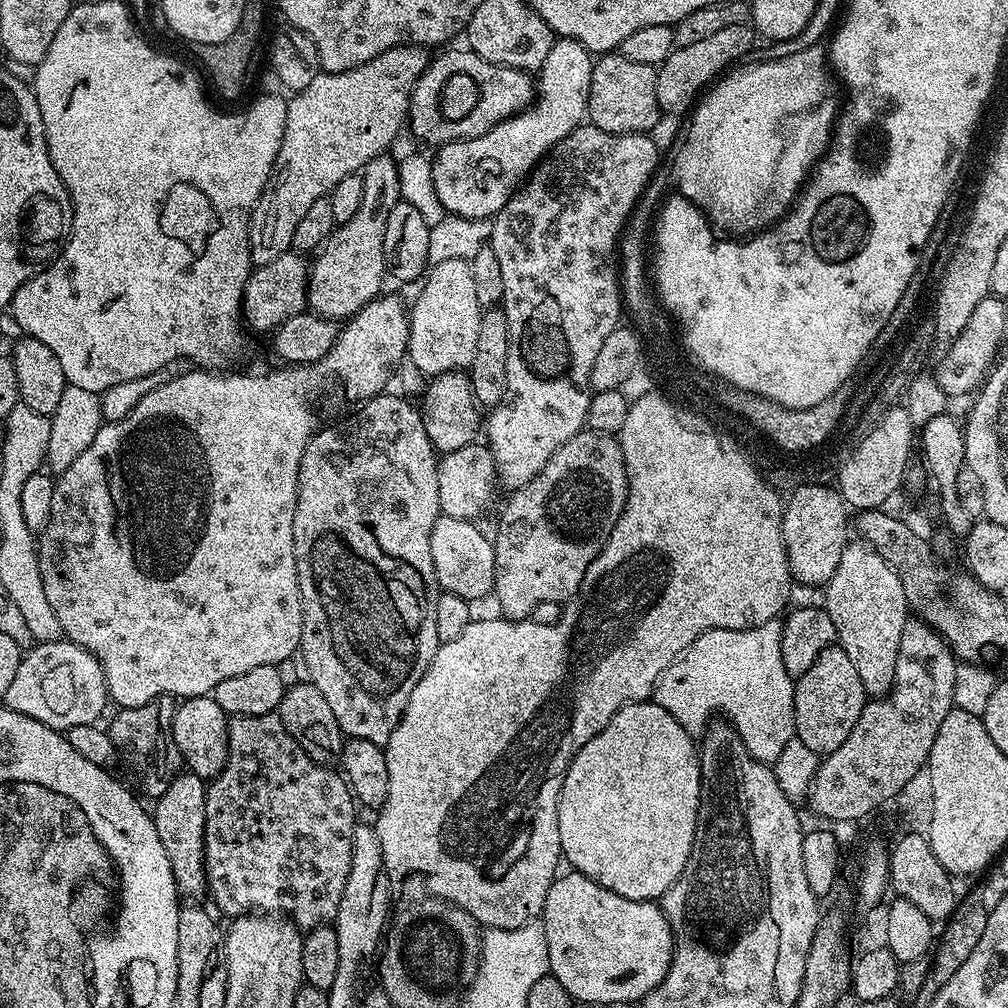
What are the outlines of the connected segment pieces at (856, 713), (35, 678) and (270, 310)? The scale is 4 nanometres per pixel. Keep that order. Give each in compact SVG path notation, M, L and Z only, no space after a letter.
M839 646L822 650L814 658L814 666L806 670L796 681L794 694L794 718L796 719L795 739L806 742L822 758L830 755L842 742L846 742L854 722L862 714L866 693L849 655Z
M67 638L51 640L45 644L36 642L25 651L22 662L18 666L18 674L10 690L2 697L3 707L8 708L17 716L29 716L38 722L42 722L48 728L54 728L64 734L70 726L86 726L95 724L101 718L104 707L109 707L108 687L102 666L94 654L90 654L82 646Z
M295 250L283 252L278 258L274 258L274 262L256 268L244 287L243 323L256 332L271 333L279 328L282 322L305 311L308 308L309 271L309 261Z

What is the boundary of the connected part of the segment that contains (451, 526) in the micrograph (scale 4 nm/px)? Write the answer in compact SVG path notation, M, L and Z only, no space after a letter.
M440 515L434 522L434 530L430 533L430 554L434 558L436 583L450 594L458 594L463 600L477 602L483 596L491 597L496 586L496 546L491 539L484 537L484 532L473 521L462 518L450 518Z

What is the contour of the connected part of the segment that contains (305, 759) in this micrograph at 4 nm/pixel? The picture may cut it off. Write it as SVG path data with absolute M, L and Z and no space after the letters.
M258 714L257 716L234 716L228 722L228 757L226 766L207 785L206 794L206 826L204 827L204 861L206 862L207 895L212 895L216 903L217 913L225 912L228 918L235 918L245 914L283 914L291 920L297 928L307 930L317 928L319 924L335 921L338 914L338 902L342 902L342 890L346 890L346 878L350 874L352 861L352 839L358 823L356 817L357 801L347 779L339 771L331 767L314 762L294 742L290 730L280 721L276 714Z

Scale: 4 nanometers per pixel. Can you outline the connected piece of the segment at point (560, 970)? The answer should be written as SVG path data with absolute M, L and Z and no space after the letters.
M566 872L557 875L550 886L542 913L550 975L558 978L573 1001L581 1005L586 1002L622 1002L628 1006L631 1000L643 1001L650 990L657 988L662 978L666 978L672 961L674 937L663 907L650 900L622 898L622 894L614 894L614 890L598 886L598 882L586 878L581 872Z

